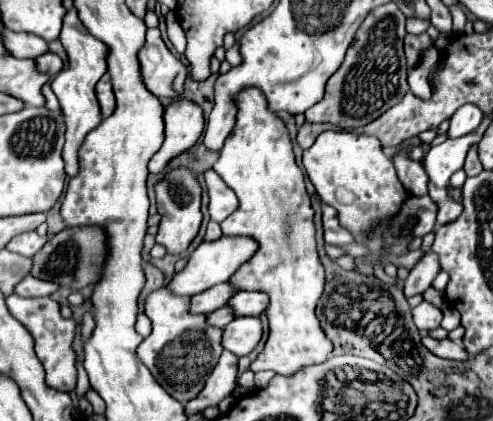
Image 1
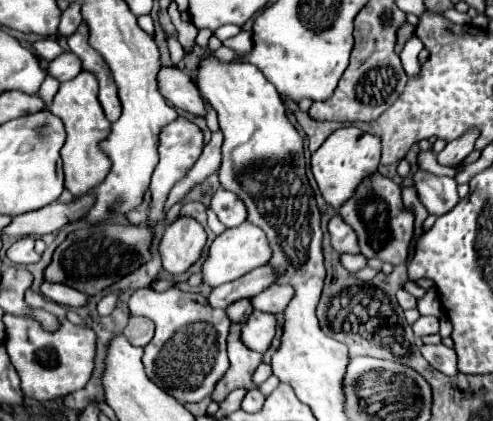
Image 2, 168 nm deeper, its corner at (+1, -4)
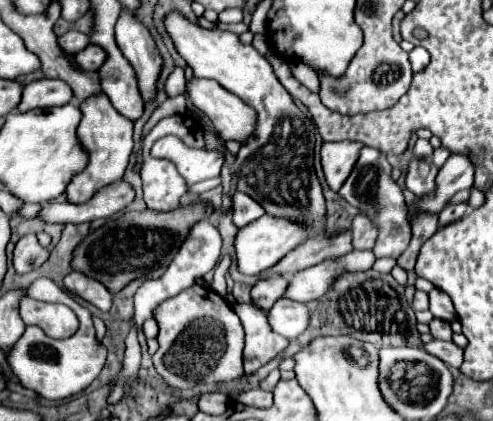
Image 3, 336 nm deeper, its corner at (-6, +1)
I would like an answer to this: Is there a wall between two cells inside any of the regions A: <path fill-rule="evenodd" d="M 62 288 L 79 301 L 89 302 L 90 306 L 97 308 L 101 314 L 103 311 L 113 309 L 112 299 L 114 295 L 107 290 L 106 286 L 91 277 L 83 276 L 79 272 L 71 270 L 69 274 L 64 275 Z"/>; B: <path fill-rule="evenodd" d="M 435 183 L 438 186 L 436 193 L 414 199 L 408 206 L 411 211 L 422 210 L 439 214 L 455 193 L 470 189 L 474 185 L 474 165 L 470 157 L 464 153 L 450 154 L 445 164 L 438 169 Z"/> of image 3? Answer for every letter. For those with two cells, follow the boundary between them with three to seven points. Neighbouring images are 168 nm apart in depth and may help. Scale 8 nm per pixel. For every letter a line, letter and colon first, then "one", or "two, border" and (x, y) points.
A: one
B: one

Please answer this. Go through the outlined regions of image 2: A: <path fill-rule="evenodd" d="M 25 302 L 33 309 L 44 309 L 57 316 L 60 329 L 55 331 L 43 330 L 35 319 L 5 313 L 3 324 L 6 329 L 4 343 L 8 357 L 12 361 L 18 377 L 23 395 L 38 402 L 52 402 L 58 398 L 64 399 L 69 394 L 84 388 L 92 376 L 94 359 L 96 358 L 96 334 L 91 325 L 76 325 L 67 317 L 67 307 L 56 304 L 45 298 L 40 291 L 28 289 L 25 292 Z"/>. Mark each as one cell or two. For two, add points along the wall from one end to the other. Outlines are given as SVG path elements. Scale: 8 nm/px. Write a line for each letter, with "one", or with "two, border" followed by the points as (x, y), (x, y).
A: one

